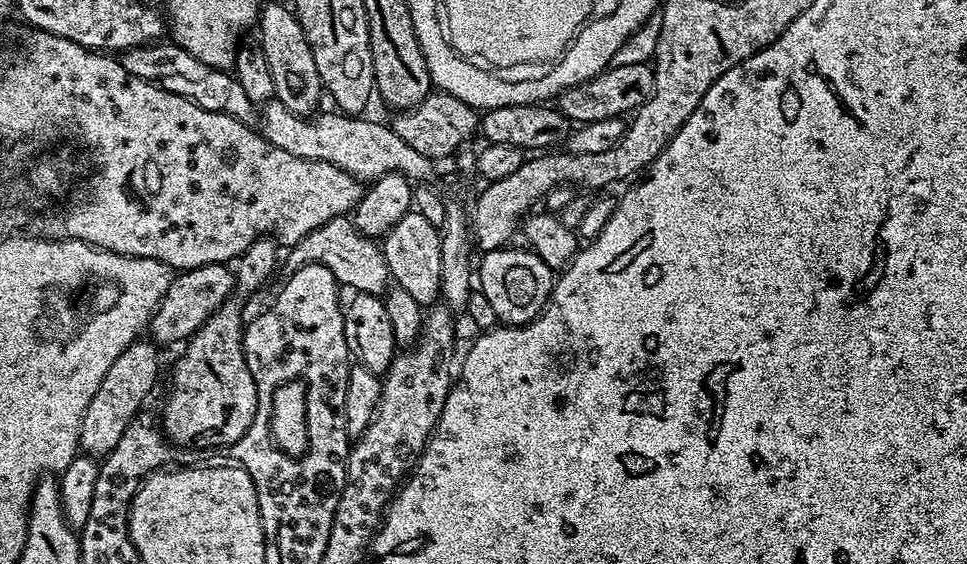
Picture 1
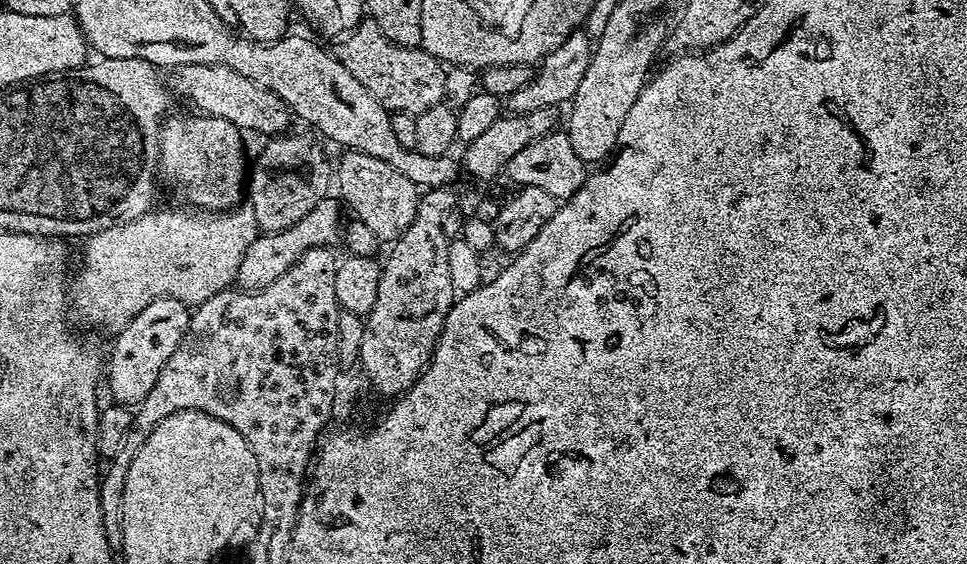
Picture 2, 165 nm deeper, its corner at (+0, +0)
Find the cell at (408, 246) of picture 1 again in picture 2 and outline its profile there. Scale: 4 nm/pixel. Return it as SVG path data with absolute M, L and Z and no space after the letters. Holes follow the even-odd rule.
M345 151L345 155L341 158L340 164L338 160L338 188L340 184L340 192L344 195L343 203L353 208L355 219L363 222L366 226L370 226L370 230L374 230L377 241L395 242L404 235L404 232L411 227L416 218L416 212L419 210L421 193L414 182L406 178L405 174L399 173L398 170L388 165L378 158L370 157L356 151Z

